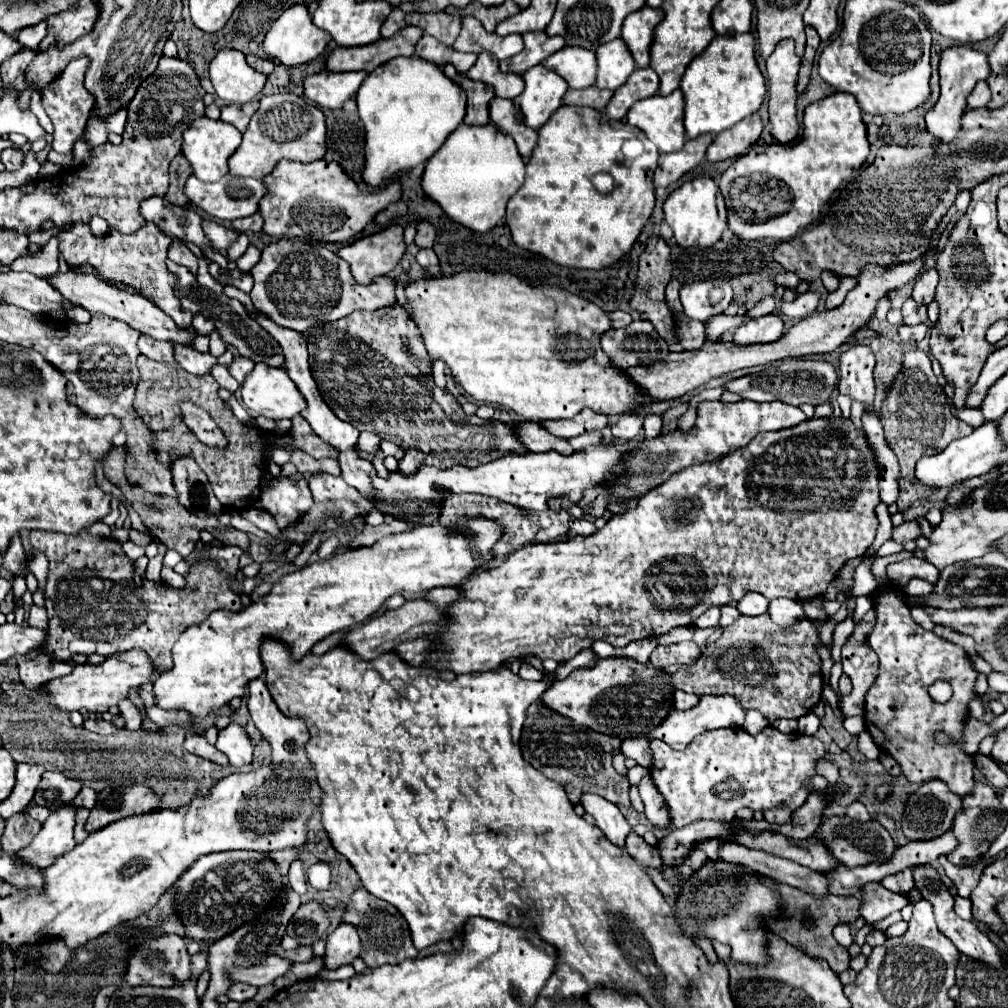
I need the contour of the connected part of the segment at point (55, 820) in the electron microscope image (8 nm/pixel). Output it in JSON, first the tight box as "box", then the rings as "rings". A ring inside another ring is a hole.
{"box":[17,804,79,868],"rings":[[[63,804],[55,808],[49,814],[49,818],[43,822],[43,828],[35,836],[35,840],[27,848],[17,852],[17,858],[25,864],[47,868],[61,854],[75,848],[73,830],[75,830],[77,810],[79,808],[75,804]]]}

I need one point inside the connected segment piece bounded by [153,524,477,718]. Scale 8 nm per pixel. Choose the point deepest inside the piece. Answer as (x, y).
(214, 661)

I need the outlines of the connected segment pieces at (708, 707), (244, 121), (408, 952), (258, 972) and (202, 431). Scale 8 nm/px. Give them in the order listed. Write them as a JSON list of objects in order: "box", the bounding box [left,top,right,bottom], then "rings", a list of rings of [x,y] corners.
[{"box":[649,694,745,750],"rings":[[[715,694],[701,696],[701,700],[695,708],[685,710],[685,712],[679,712],[679,710],[669,712],[669,716],[657,728],[653,728],[649,732],[649,738],[659,738],[659,740],[665,740],[675,750],[685,750],[691,744],[691,740],[695,736],[699,736],[701,732],[713,730],[713,728],[723,728],[723,726],[739,728],[743,724],[743,720],[745,720],[745,708],[741,706],[741,702],[735,696],[729,696],[729,694],[727,696],[725,694],[723,696],[715,696]]]},{"box":[221,100,259,132],"rings":[[[251,100],[251,104],[233,104],[233,106],[221,106],[221,120],[227,124],[233,124],[239,132],[245,132],[253,112],[259,108],[257,100]]]},{"box":[343,890,417,968],"rings":[[[355,890],[351,902],[347,904],[347,912],[343,920],[359,928],[359,934],[363,936],[363,960],[369,968],[381,964],[399,964],[405,958],[417,958],[417,950],[413,946],[409,926],[401,916],[401,912],[395,906],[375,898],[367,890]]]},{"box":[235,954,293,988],"rings":[[[273,954],[267,960],[263,960],[259,966],[247,968],[247,972],[239,972],[239,976],[235,976],[235,982],[247,982],[259,988],[265,984],[273,984],[273,980],[279,976],[285,976],[291,970],[291,966],[293,966],[291,960]]]},{"box":[181,402,225,448],"rings":[[[183,402],[181,404],[181,414],[185,424],[191,428],[191,432],[209,446],[215,448],[225,448],[225,438],[223,432],[217,428],[217,424],[211,420],[211,416],[207,416],[207,412],[199,406],[193,406],[191,402]]]}]

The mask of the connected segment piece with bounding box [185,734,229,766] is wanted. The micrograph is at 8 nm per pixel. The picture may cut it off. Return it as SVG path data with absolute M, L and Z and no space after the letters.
M193 734L191 738L185 740L185 750L189 750L191 754L197 754L201 758L207 758L211 762L217 762L221 766L227 766L229 760L227 756L223 756L223 752L219 752L215 746L211 746L203 734Z

